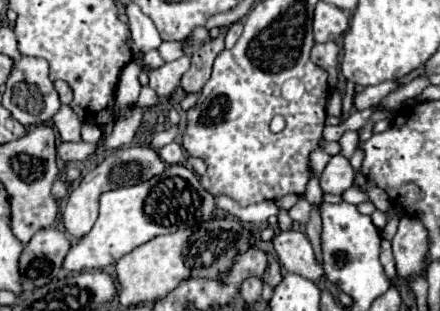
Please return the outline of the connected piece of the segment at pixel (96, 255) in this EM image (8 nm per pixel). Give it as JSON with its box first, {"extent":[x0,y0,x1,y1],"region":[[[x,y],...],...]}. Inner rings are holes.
{"extent":[63,164,217,272],"region":[[[171,164],[163,174],[153,176],[151,180],[101,194],[99,218],[93,230],[81,242],[71,246],[63,266],[71,272],[79,272],[83,268],[105,268],[155,236],[211,222],[217,216],[217,210],[215,196],[203,188],[195,170],[185,164]]]}

